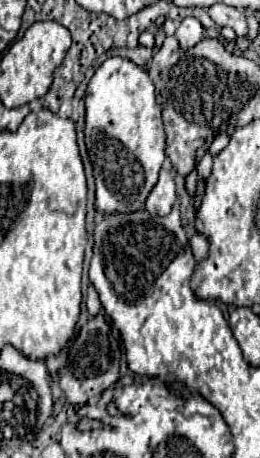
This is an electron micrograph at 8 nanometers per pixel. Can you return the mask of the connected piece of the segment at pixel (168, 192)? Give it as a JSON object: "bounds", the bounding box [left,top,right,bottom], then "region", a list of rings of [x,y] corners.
{"bounds":[146,160,176,216],"region":[[[166,160],[162,164],[162,170],[160,170],[160,178],[156,182],[156,186],[152,188],[152,192],[148,194],[146,198],[146,210],[150,214],[156,214],[156,216],[166,216],[172,208],[172,204],[176,202],[176,190],[174,190],[174,178],[172,178],[172,168],[170,168],[170,162]]]}

